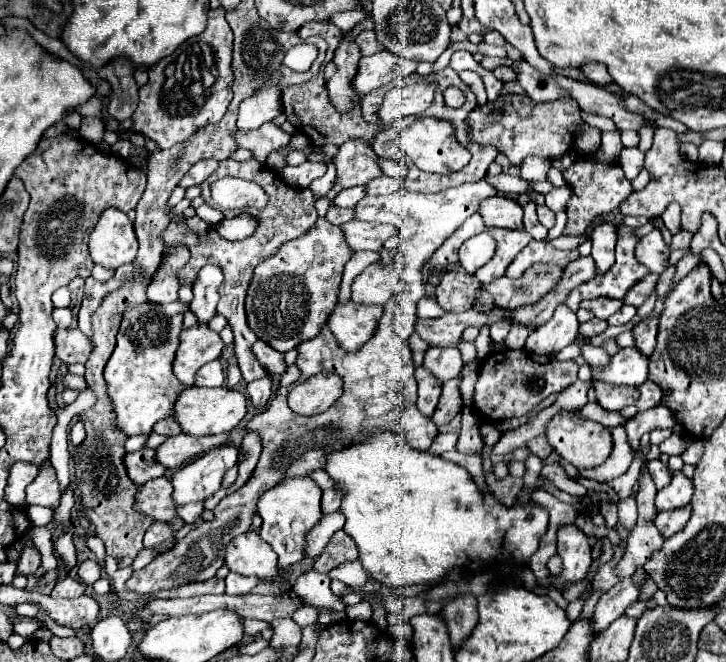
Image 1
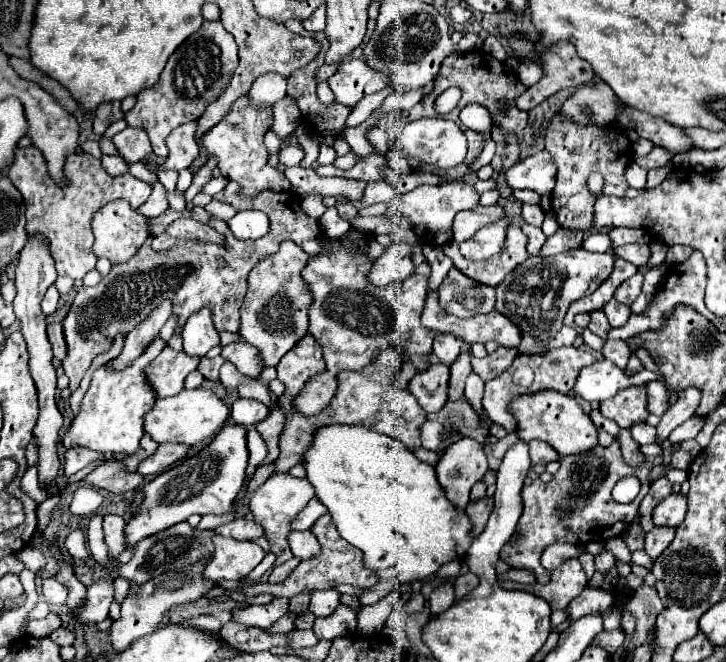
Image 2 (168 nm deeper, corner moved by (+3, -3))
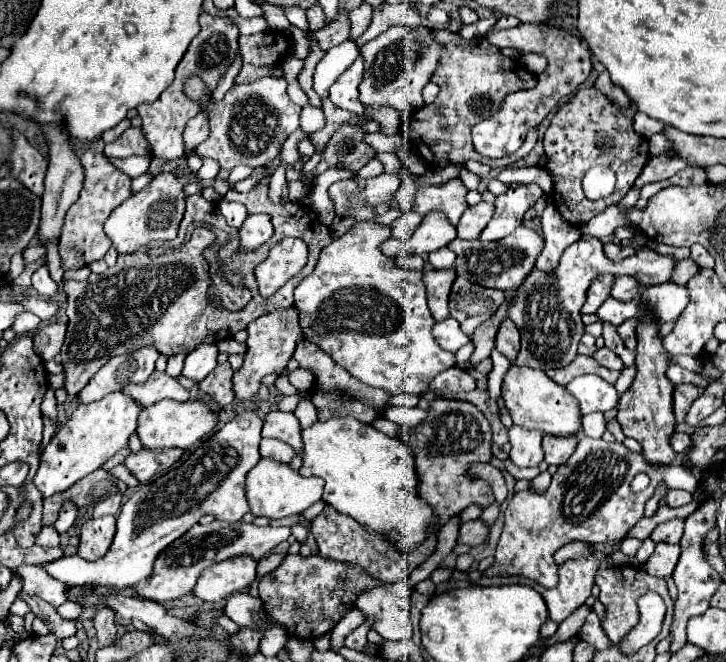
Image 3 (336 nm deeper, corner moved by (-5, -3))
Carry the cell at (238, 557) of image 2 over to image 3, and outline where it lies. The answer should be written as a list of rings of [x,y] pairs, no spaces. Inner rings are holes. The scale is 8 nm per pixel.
[[[248,555],[216,563],[198,577],[194,595],[206,603],[218,603],[232,593],[246,589],[256,579],[256,561]]]

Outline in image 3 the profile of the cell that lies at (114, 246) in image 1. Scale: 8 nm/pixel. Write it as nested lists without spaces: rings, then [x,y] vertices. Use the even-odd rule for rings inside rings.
[[[158,173],[150,185],[146,185],[136,195],[128,197],[122,205],[118,205],[108,221],[104,223],[104,231],[110,237],[112,245],[118,253],[134,253],[136,249],[144,247],[150,241],[170,241],[176,237],[178,225],[184,217],[186,207],[186,193],[184,183],[178,181],[176,173]]]

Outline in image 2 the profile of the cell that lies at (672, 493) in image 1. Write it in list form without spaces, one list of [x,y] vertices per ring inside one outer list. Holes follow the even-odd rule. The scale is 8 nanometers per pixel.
[[[678,491],[670,493],[664,501],[660,501],[654,511],[652,511],[652,521],[654,525],[668,525],[668,527],[678,527],[688,511],[688,497]]]

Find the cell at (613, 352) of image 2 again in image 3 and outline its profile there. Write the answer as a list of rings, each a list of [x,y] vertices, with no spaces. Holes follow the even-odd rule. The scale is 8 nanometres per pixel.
[[[606,347],[596,349],[596,353],[594,353],[592,357],[594,357],[600,365],[604,365],[604,367],[608,367],[608,369],[622,371],[622,361],[620,361],[620,359],[616,359],[616,355],[614,355],[610,349],[606,349]]]

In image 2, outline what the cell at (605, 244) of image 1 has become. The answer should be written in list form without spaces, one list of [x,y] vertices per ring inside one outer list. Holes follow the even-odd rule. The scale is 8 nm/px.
[[[576,253],[576,269],[566,269],[566,255],[528,257],[496,287],[496,311],[512,319],[522,331],[520,353],[544,355],[544,345],[562,327],[568,305],[584,295],[594,293],[612,273],[612,253]]]

